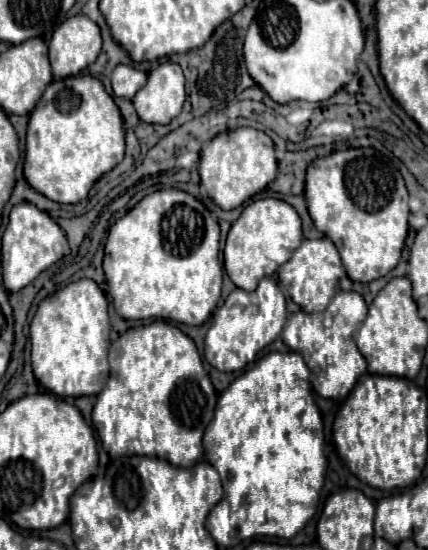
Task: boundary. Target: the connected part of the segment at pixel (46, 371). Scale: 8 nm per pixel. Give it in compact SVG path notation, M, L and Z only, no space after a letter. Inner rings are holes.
M78 280L38 304L30 324L32 370L40 386L60 398L96 396L102 392L110 366L110 318L104 292L94 280Z

